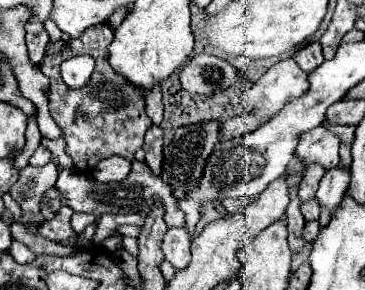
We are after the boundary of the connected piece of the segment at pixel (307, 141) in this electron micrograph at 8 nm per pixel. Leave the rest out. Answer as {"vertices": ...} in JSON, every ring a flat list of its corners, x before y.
{"vertices":[[319,125,313,131,307,131,301,135,301,141,297,145,297,157,303,163,321,163,323,167,337,167,339,163,339,145,341,139]]}

